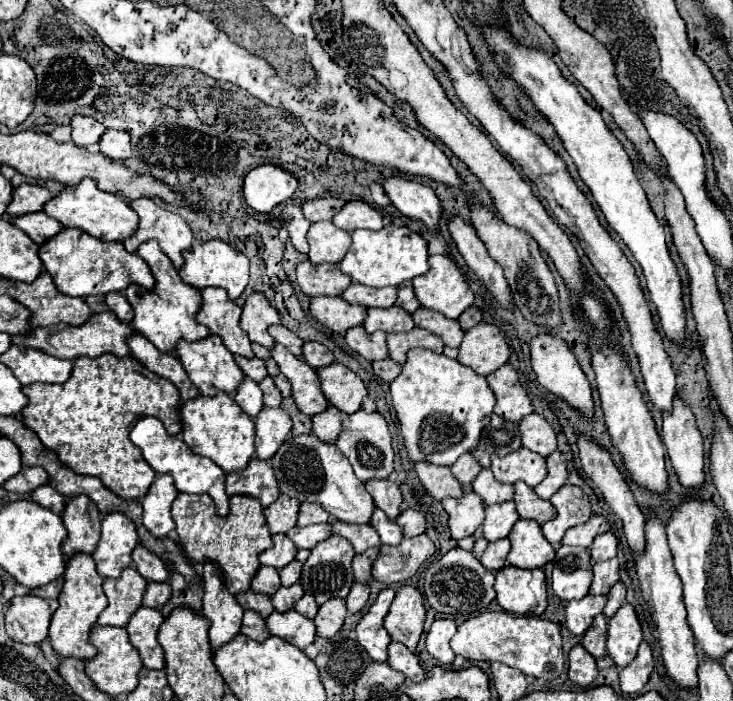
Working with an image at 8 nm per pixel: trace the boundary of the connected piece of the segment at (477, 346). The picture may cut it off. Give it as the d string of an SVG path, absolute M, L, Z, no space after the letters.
M476 324L474 328L466 330L456 360L470 366L476 374L488 376L504 366L508 358L510 350L502 332L492 324Z

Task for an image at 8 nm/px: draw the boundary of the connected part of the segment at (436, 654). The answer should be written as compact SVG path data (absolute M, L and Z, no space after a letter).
M450 618L434 620L428 634L426 634L426 650L432 658L436 658L440 664L448 666L454 660L454 652L450 648L450 638L456 632L456 622Z

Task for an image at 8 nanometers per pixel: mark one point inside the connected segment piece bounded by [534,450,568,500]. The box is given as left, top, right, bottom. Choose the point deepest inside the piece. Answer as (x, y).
(556, 476)

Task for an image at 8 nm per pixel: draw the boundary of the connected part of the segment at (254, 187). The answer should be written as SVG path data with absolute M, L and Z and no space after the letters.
M270 164L250 170L244 178L246 204L256 212L270 212L276 204L288 200L296 188L298 182L292 174Z

